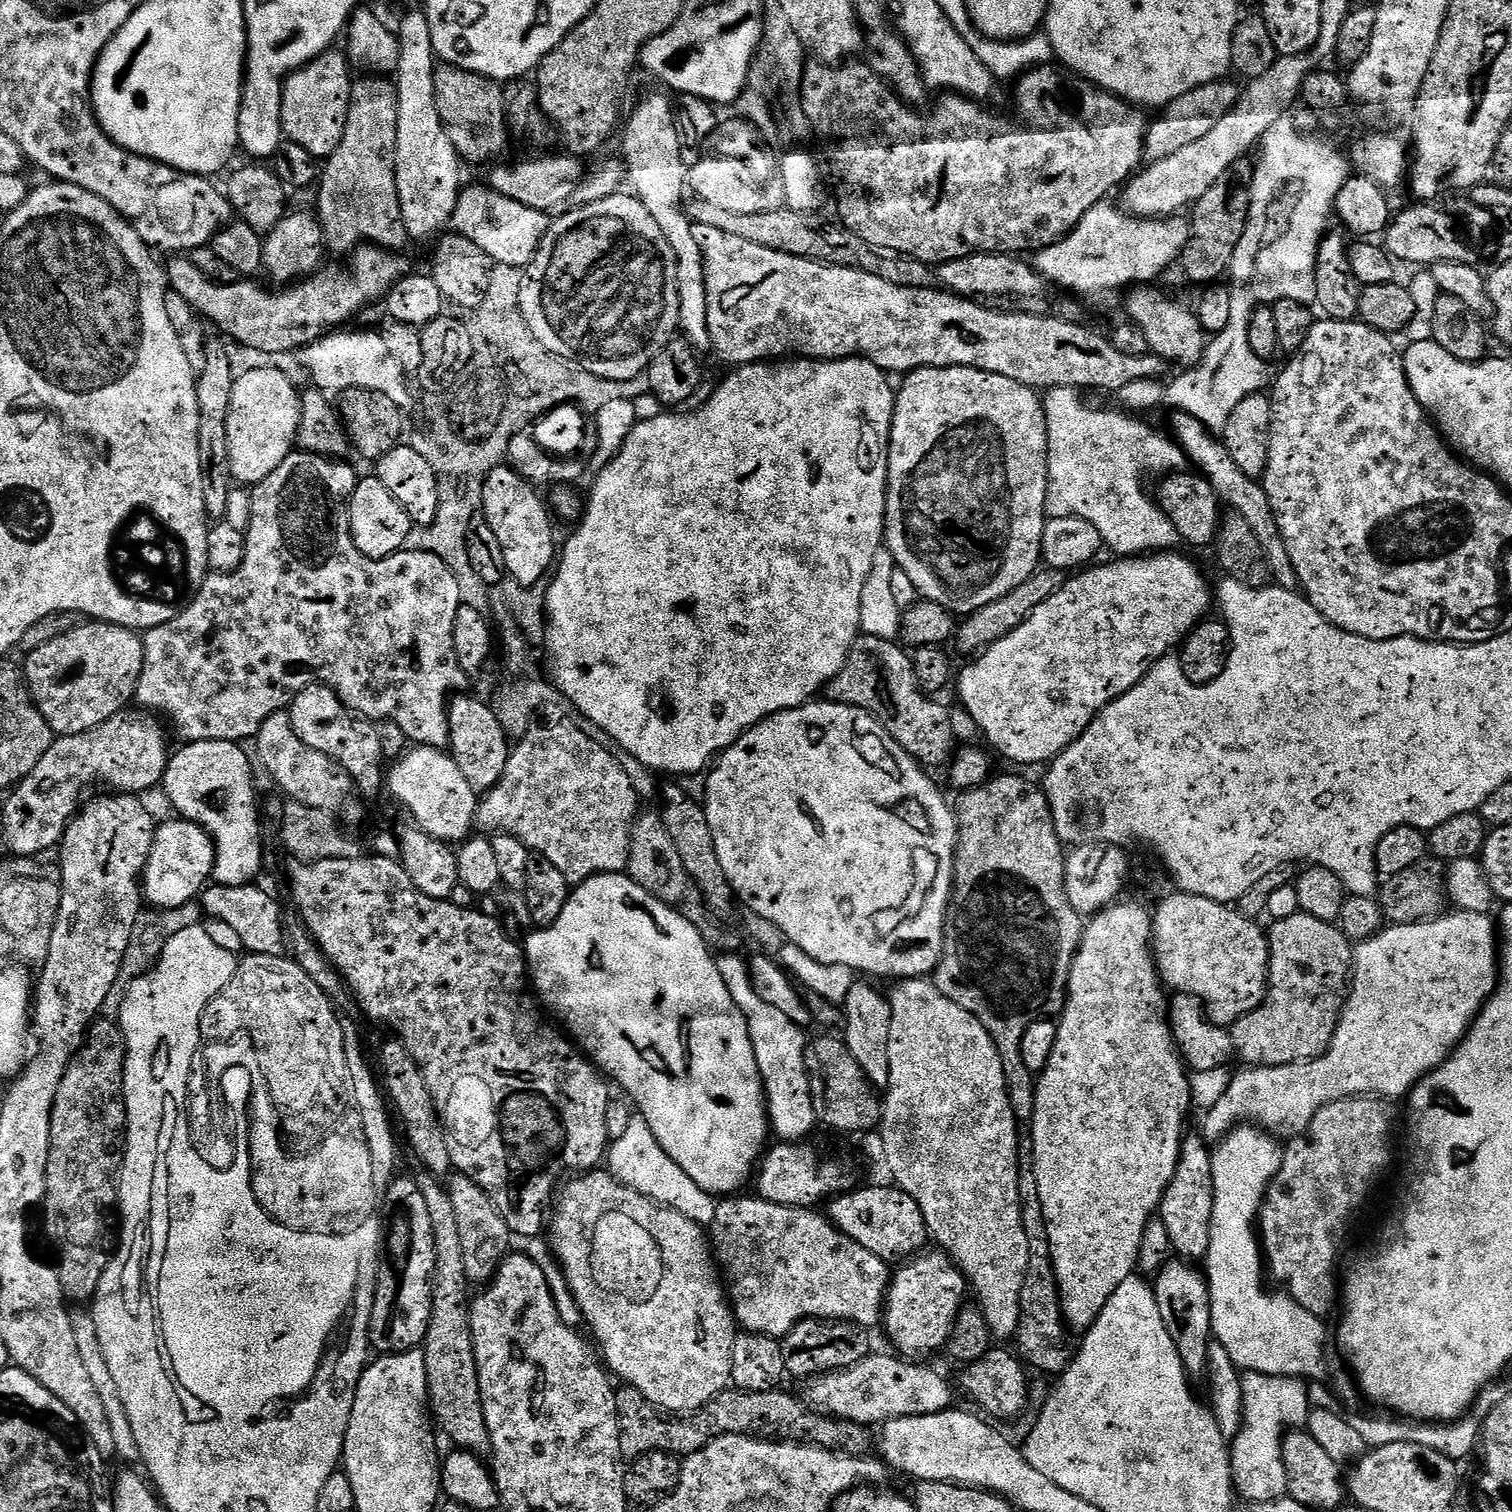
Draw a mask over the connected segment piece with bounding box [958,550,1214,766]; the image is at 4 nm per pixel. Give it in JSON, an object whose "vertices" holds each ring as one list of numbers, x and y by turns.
{"vertices":[[1165,550,1162,552,1153,552,1151,554,1145,554,1143,556,1112,558,1112,561,1110,561,1109,564,1097,563,1095,566,1088,566,1085,567,1083,570,1077,571,1075,575,1073,575,1076,576,1073,578,1073,580,1072,577,1065,579,1065,582,1062,587,1058,589,1056,593,1051,594,1050,598,1046,598,1046,600,1042,602,1042,604,1038,606,1035,610,1033,610,1033,612,1029,613,1028,617,1024,621,1022,621,1021,625,1014,629,1013,632,1009,632,1000,641,994,642,993,645,990,645,983,652,979,653,979,655,977,655,975,659,971,661,973,662,973,664,970,665,969,668,961,674,961,676,959,673,958,684,960,680,960,698,958,698,958,700,959,703,970,712,971,717,974,718,974,721,976,721,976,723,980,727,983,739,985,741,987,741,988,739,989,742,992,743,993,746,996,747,997,750,1000,751,1006,759,1013,760,1013,762,1016,764,1041,764,1041,766,1047,765,1049,762,1055,760,1058,754,1062,754,1062,750,1066,750,1067,748,1069,748,1069,746,1073,742,1075,742,1075,740,1077,740,1078,737,1083,734,1083,732,1086,731,1086,729,1090,726,1090,722,1093,720,1093,718,1095,718,1096,715,1098,715,1101,710,1105,706,1107,706,1109,702,1111,702,1111,700,1117,700,1117,698,1119,698,1122,694,1126,694,1134,686,1138,686,1138,682,1142,682,1142,678,1144,677,1144,675,1147,674,1148,671,1150,671,1150,669,1152,669,1158,661,1164,659,1164,657,1169,655,1169,653,1171,653,1173,650,1179,649,1181,645,1183,645,1185,638,1187,638,1188,633,1191,632,1197,624,1201,623,1201,621,1203,621,1205,617,1209,615,1208,607,1210,607,1211,604,1213,607,1214,604,1214,588,1213,585,1212,588,1210,585,1208,585,1207,578,1204,577,1202,573,1200,573,1200,568,1198,565,1195,564,1194,561,1187,560,1186,557,1179,556,1178,553,1179,551,1176,550]]}

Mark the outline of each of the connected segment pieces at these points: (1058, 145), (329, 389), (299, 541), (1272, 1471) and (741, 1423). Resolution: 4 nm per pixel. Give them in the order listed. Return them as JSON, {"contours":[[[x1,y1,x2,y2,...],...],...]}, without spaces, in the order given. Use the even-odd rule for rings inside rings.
{"contours":[[[808,62,804,67,804,76,798,87,800,102,798,108,804,112,807,127,816,131,818,139,824,143,824,156,828,159,826,172,832,175,836,183,836,212,839,223,843,224,858,238,870,242,870,246,885,248,901,256,912,256,915,260,929,266,939,266,967,256,975,256,977,252,990,252,993,254,1035,254,1046,246,1058,242,1067,236,1074,226,1100,200,1108,200,1116,184,1127,185,1133,176,1141,171,1145,163,1144,143,1148,137,1150,116,1147,116,1143,107,1129,104,1120,96,1115,96,1105,88,1088,86,1074,72,1061,70,1059,67,1041,66,1030,68,1015,81,1016,108,1020,111,1020,124,1007,120,1004,116,995,116,984,109,983,103,959,94,941,95,932,116,923,116,920,110,909,106,897,96,895,90,888,85,873,68,867,63,852,64,856,62,841,62,838,64,825,64,823,62],[1068,100,1084,100,1084,116,1072,109]],[[337,330,320,340,315,340,299,353,306,371,312,375,317,389,328,394,341,394,350,387,362,387,366,390,382,391,400,409,408,410,412,404,412,392,408,389,409,377,398,366,398,362,390,354,390,349,380,337,379,331,348,332]],[[293,450,269,477,251,489,252,513,250,526,245,535,245,557,240,568,232,573,209,574,198,590,194,602,178,618,162,626,154,626,143,633,144,665,138,678,135,703,141,709,161,717,172,719,181,741,193,744,207,740,251,741,258,734,262,722,270,714,287,709,293,695,311,684,327,684,338,694,349,712,373,722,389,720,402,728,405,738,422,748,447,749,451,745,448,706,453,694,460,694,470,680,469,673,462,670,458,654,454,650,454,618,462,607,459,598,458,579,442,558,432,552,408,552,401,550,384,560,366,558,354,546,352,527,348,521,348,503,356,489,358,473,343,459,315,456,313,452]],[[1246,1372,1241,1375,1243,1396,1243,1425,1231,1441,1231,1468,1233,1487,1242,1500,1276,1501,1288,1491,1285,1463,1281,1446,1289,1431,1303,1429,1312,1409,1309,1385,1288,1376,1274,1376]],[[631,1386,616,1388,616,1413,618,1414,618,1426,620,1427,620,1454,621,1457,634,1461,647,1452,668,1452,677,1458,687,1458,702,1450,707,1444,720,1436,750,1436,775,1440,777,1442,799,1442,801,1444,816,1444,820,1448,828,1448,832,1452,845,1452,851,1456,867,1457,868,1452,873,1451,874,1436,863,1424,855,1424,849,1420,837,1420,834,1416,822,1416,812,1411,807,1403,799,1395,791,1396,785,1390,773,1390,770,1392,741,1392,729,1390,719,1392,706,1406,698,1411,685,1415,683,1418,673,1418,665,1414,647,1400,640,1391]]]}

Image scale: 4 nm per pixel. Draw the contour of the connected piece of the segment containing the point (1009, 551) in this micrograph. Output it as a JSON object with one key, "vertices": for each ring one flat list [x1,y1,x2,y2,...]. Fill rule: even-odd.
{"vertices":[[919,368,917,372,909,372,903,377,904,385,896,392,896,412,892,415,892,437,888,443,888,501,884,515,884,538,887,551,896,559,896,567,906,572,907,577,917,587,920,600,929,600,942,606,950,613,960,618,967,618,984,606,998,602,1004,595,1010,594,1016,587,1021,586,1034,575,1042,564,1040,551,1042,550,1042,534,1048,511,1046,510,1046,494,1048,493,1048,431,1046,430,1046,414,1044,401,1038,395,1037,389,1022,386,1022,382,1014,382,1014,378,1002,378,1002,374,990,374,977,368]]}

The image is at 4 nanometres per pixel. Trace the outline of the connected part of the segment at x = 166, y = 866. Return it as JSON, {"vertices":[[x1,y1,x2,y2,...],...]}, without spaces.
{"vertices":[[183,818,171,819,157,827,148,867,142,877,143,899,161,910,187,909,191,900,209,887,216,862,216,847,204,828]]}

